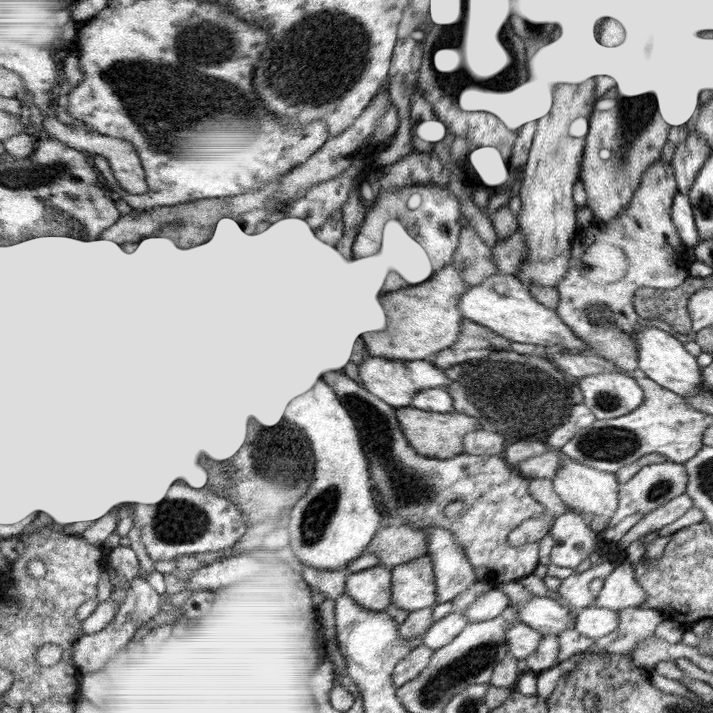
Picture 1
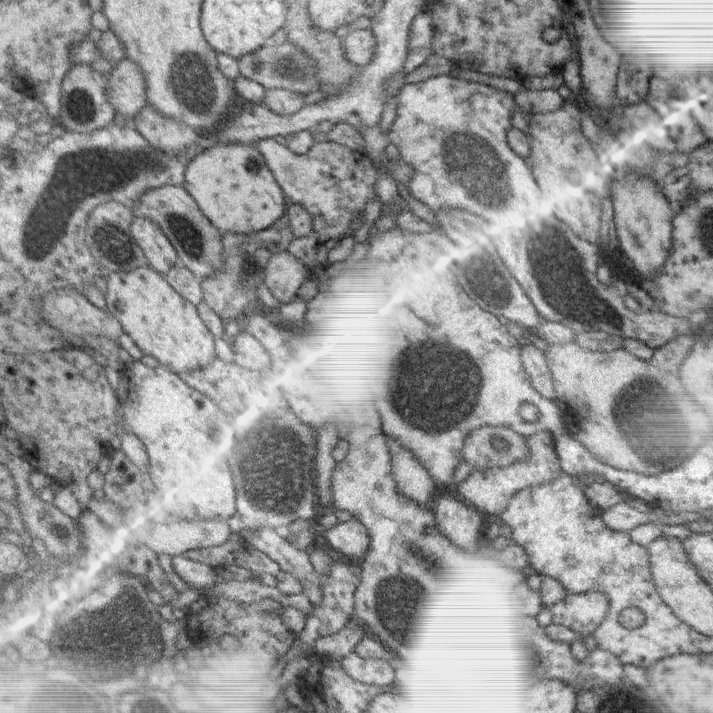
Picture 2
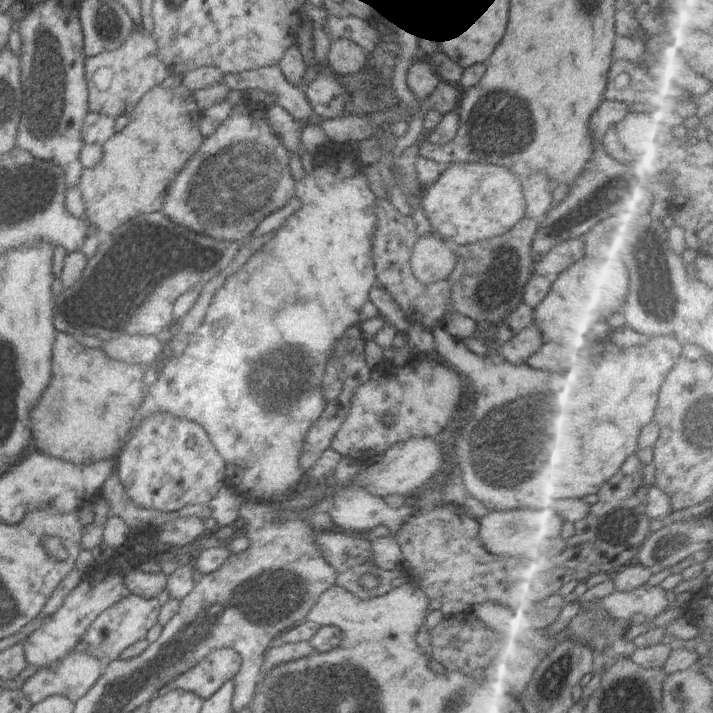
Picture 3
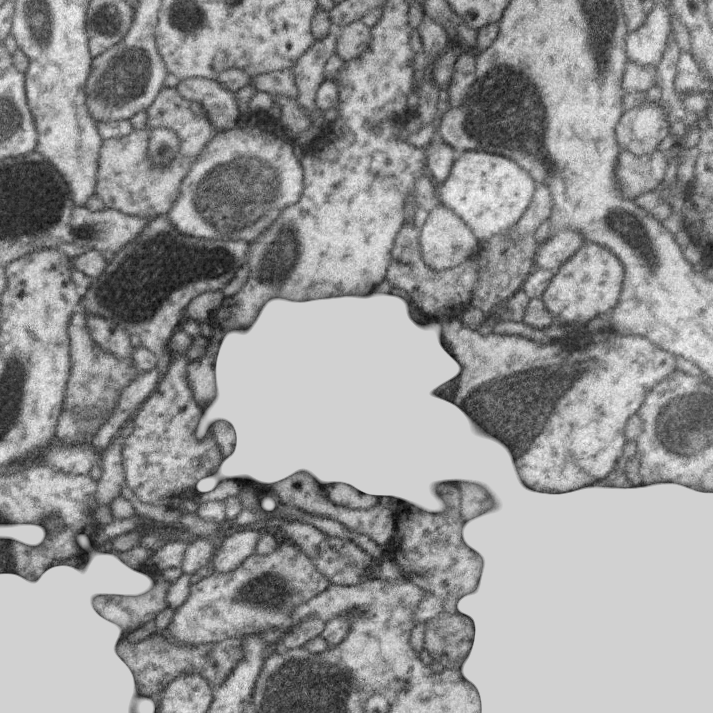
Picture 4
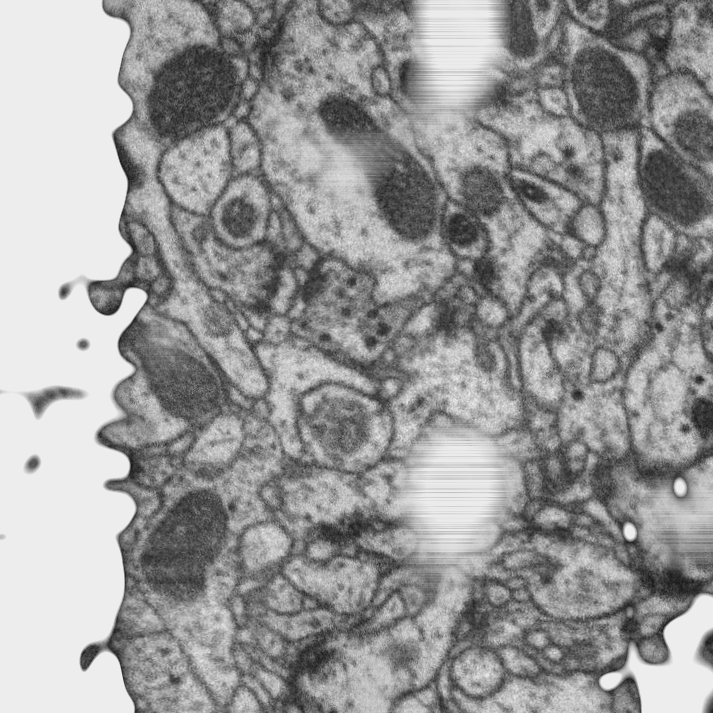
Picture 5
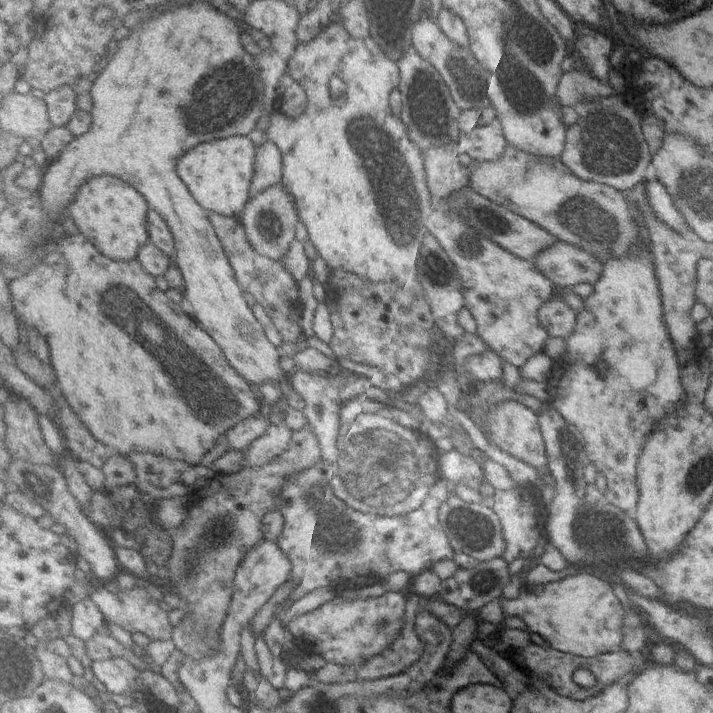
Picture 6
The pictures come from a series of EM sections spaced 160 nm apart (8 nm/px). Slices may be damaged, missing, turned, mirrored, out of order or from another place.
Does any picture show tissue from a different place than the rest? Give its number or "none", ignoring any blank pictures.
1

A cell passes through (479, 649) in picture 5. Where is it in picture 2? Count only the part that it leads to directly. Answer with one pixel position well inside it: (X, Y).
(543, 710)

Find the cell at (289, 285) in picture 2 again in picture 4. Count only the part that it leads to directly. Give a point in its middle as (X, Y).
(446, 242)

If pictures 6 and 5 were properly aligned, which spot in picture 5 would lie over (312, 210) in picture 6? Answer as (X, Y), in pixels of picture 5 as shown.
(295, 191)

